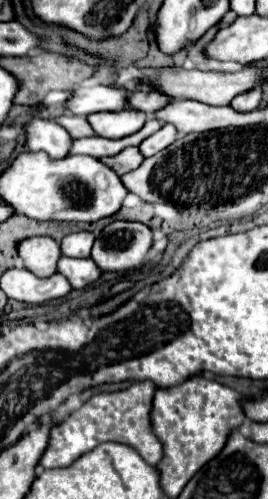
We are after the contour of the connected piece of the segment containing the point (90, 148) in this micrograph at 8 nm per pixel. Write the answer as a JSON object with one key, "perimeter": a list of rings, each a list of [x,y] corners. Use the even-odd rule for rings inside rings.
{"perimeter":[[[148,118],[146,124],[130,136],[124,136],[120,140],[108,140],[108,138],[100,138],[100,136],[92,136],[92,138],[80,138],[72,142],[72,148],[68,154],[86,154],[86,156],[94,156],[94,158],[102,158],[102,156],[114,156],[116,152],[128,148],[128,146],[138,146],[144,138],[148,138],[150,134],[154,134],[162,124],[156,124],[156,120]]]}

